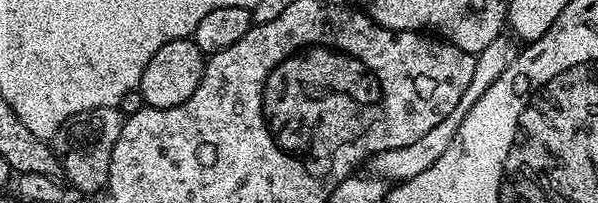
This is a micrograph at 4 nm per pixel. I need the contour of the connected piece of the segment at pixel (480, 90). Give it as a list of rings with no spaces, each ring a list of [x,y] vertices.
[[[502,33],[495,41],[491,41],[491,45],[487,45],[487,49],[483,49],[476,55],[475,77],[471,77],[471,85],[467,85],[467,93],[463,93],[463,97],[459,97],[459,105],[455,105],[455,109],[451,109],[451,113],[447,113],[447,117],[443,117],[443,121],[439,121],[439,125],[435,125],[435,129],[430,129],[425,136],[419,137],[419,141],[414,141],[412,145],[403,145],[403,149],[389,149],[383,153],[372,155],[367,160],[368,174],[372,175],[374,179],[384,179],[388,184],[396,185],[405,183],[411,177],[419,177],[419,173],[431,169],[431,165],[435,165],[435,161],[439,161],[439,157],[443,157],[443,153],[447,153],[447,145],[451,145],[463,117],[467,117],[467,113],[471,109],[471,105],[475,105],[475,101],[479,101],[479,97],[483,97],[483,93],[487,93],[487,89],[491,85],[495,85],[495,81],[499,81],[503,72],[517,60],[519,47],[516,45],[518,46],[505,33]]]

